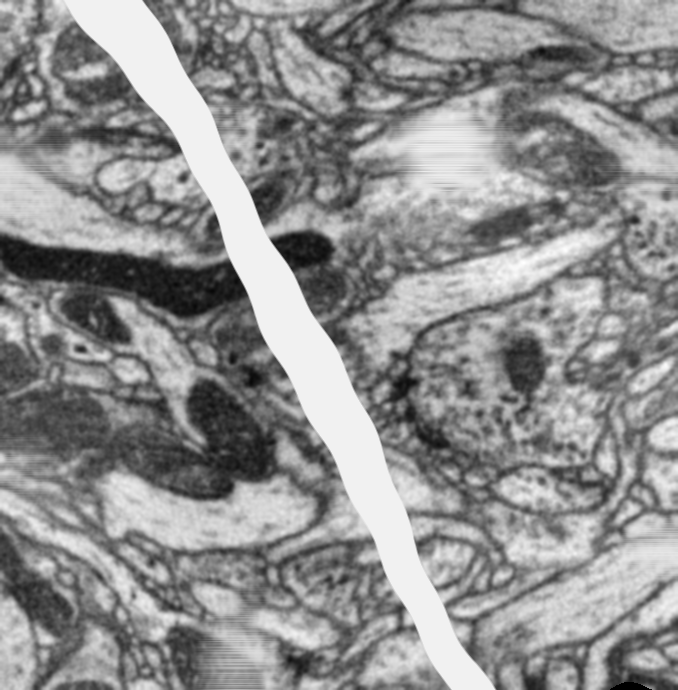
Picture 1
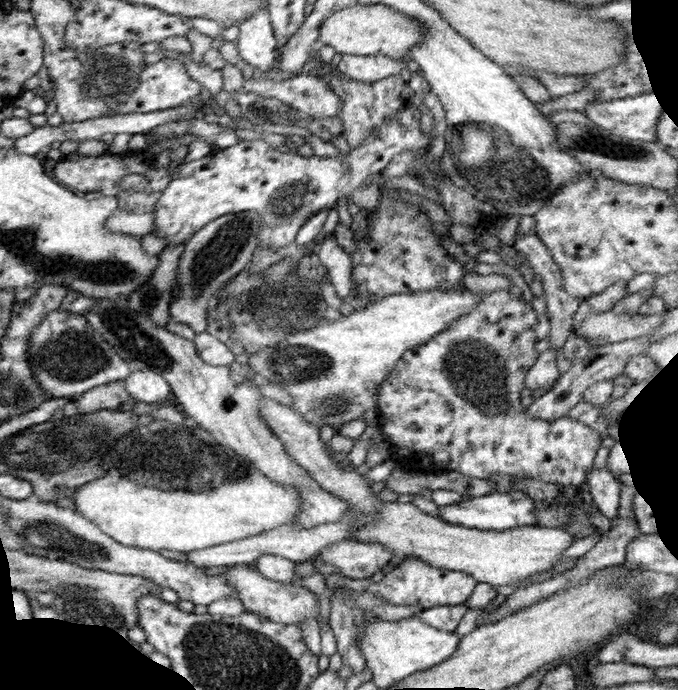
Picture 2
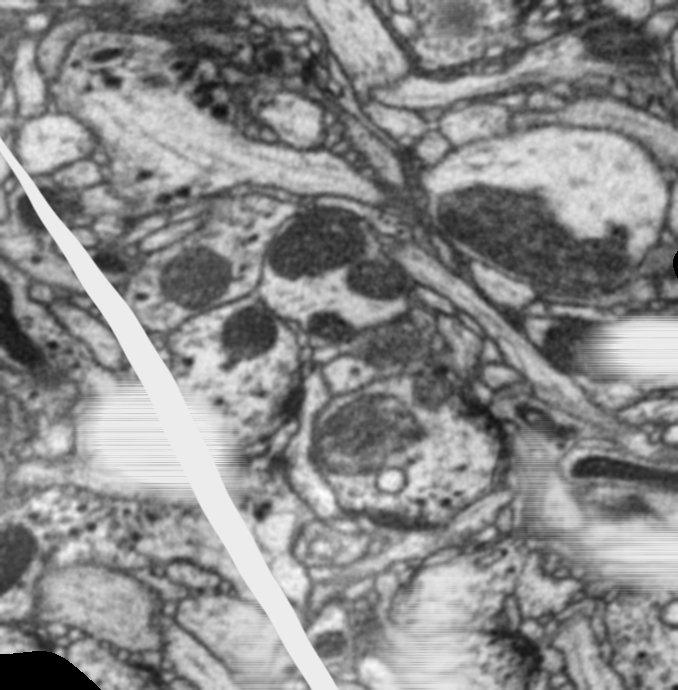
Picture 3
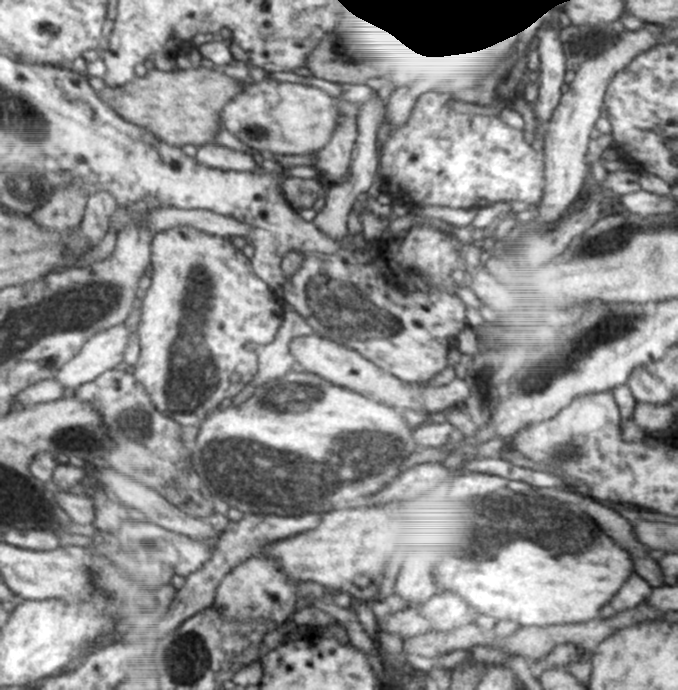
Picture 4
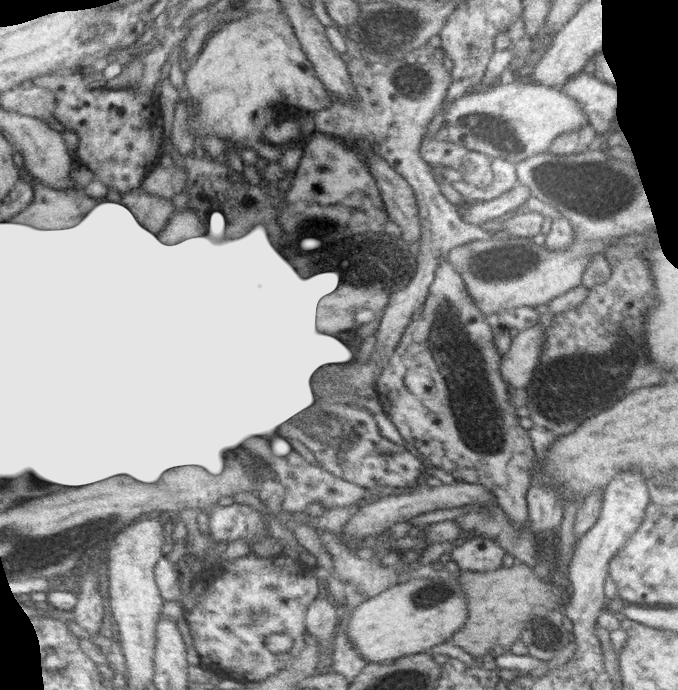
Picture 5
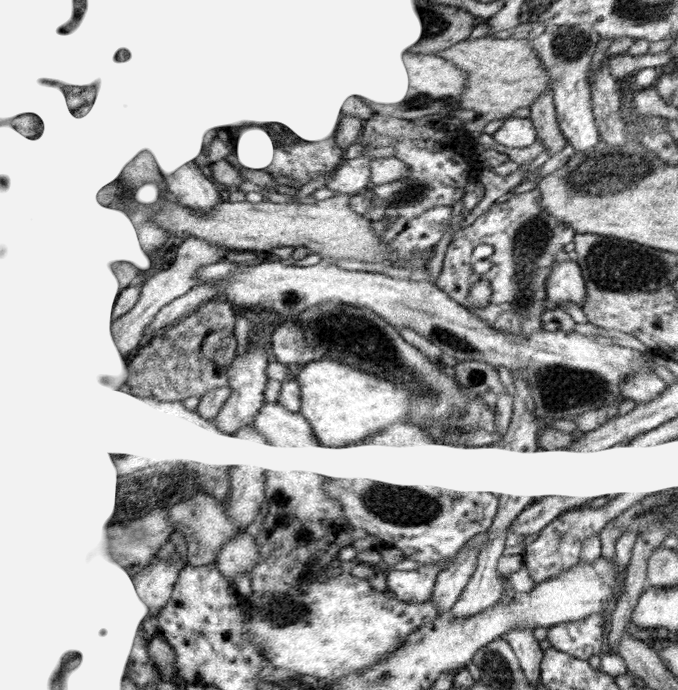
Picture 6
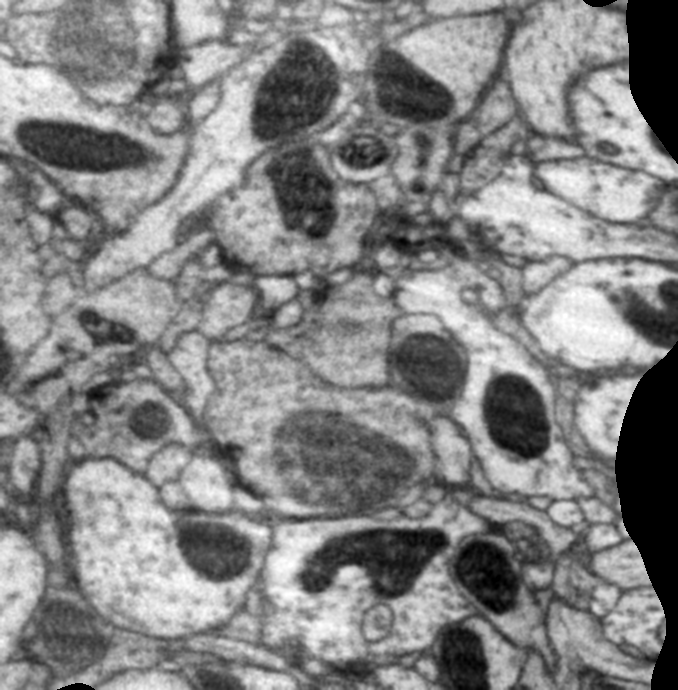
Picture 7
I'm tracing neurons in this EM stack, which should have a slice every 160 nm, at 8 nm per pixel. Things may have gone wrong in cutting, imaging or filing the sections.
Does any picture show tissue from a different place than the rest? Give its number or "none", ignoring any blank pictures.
7

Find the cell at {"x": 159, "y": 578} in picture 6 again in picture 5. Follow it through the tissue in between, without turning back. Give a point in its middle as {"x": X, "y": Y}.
{"x": 46, "y": 157}

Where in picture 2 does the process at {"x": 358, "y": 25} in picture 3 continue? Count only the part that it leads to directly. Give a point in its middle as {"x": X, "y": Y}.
{"x": 393, "y": 651}

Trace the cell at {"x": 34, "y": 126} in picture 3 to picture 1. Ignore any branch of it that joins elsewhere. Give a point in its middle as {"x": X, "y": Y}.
{"x": 672, "y": 434}

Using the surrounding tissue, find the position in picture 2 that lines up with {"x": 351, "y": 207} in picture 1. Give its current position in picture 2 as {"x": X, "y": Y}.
{"x": 333, "y": 224}

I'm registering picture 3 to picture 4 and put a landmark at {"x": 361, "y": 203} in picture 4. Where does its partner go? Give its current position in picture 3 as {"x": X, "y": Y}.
{"x": 373, "y": 554}

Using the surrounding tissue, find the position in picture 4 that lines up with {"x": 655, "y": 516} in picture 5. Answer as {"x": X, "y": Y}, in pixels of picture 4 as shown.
{"x": 41, "y": 156}

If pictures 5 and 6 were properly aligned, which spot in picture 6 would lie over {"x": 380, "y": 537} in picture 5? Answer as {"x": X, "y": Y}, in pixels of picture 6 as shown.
{"x": 414, "y": 162}

